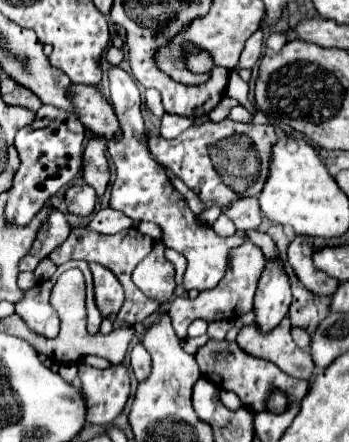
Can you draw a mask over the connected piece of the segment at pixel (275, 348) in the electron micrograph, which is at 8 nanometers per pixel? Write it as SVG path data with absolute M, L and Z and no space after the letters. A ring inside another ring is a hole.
M284 318L276 328L270 332L258 332L258 324L248 324L238 332L236 338L238 346L252 356L272 360L282 368L282 372L310 380L314 372L314 362L310 358L310 352L300 350L292 336L290 336L290 320Z

